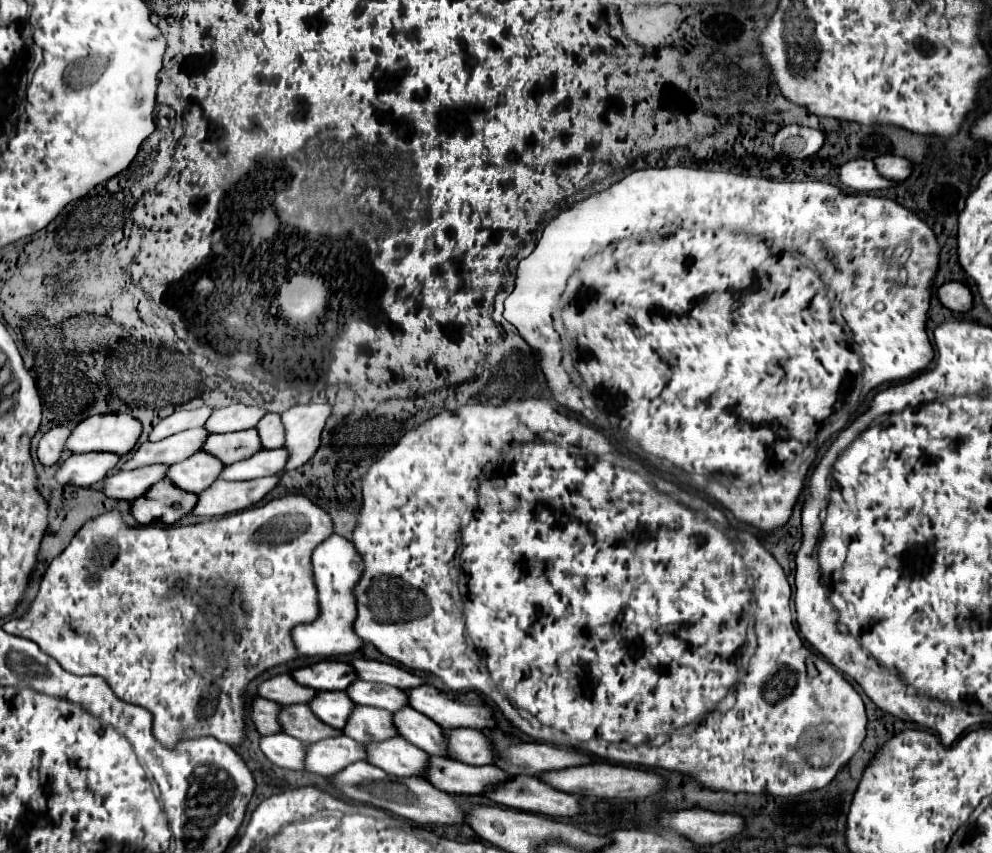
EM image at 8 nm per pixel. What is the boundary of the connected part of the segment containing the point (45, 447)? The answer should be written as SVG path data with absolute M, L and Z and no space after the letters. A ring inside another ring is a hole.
M53 427L51 431L47 431L41 437L39 447L37 447L39 463L45 467L55 465L65 451L65 441L69 439L69 435L71 435L71 429L67 429L67 427Z

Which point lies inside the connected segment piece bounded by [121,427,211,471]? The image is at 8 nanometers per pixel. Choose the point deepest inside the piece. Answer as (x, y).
(177, 447)

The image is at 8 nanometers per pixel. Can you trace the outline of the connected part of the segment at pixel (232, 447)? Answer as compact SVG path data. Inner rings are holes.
M255 429L211 435L203 447L203 451L215 455L225 465L231 465L239 459L247 459L247 457L255 455L255 451L261 451L261 449L263 449L263 445L259 443L259 435Z

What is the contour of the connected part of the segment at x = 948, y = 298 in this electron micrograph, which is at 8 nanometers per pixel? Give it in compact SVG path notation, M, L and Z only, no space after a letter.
M951 281L939 287L937 297L945 307L949 307L955 313L967 313L973 309L973 293L967 283Z

